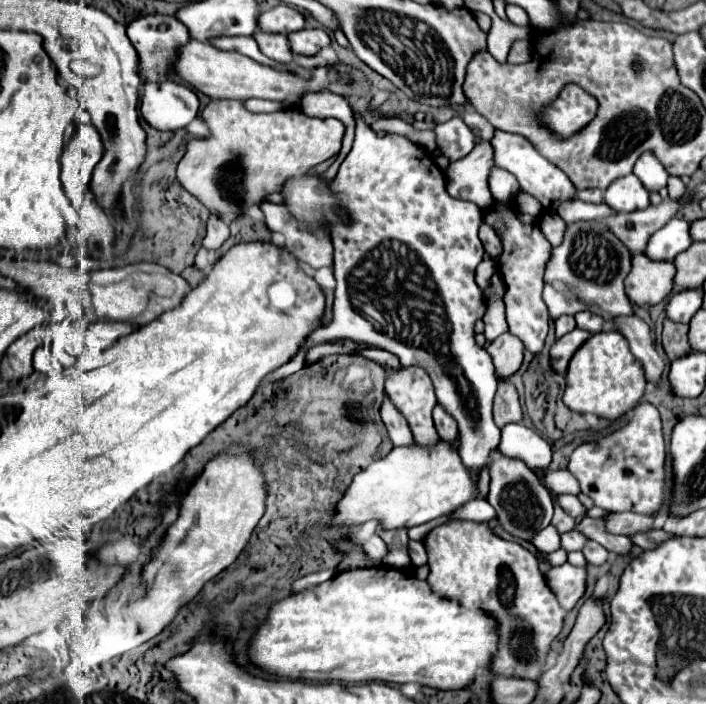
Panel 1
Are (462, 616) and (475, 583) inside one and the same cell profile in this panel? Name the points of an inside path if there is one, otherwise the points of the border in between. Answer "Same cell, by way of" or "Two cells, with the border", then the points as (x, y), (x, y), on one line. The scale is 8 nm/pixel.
Two cells, with the border (441, 595), (446, 597), (446, 599), (459, 601), (463, 604), (475, 603), (479, 608), (484, 608), (484, 611), (492, 612), (493, 615)

